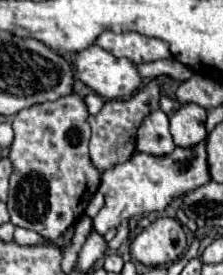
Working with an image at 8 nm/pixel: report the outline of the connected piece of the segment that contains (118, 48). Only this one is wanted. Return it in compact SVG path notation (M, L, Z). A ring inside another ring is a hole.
M103 31L97 41L99 47L105 51L113 53L115 57L127 57L135 65L147 63L147 61L157 61L157 59L169 59L171 51L169 45L161 39L145 37L141 33L129 31L129 33L113 33L113 31Z

